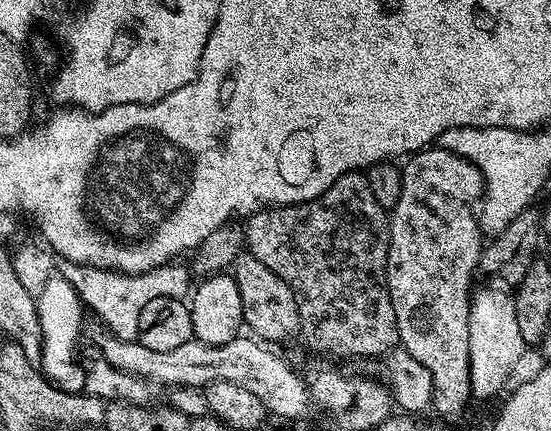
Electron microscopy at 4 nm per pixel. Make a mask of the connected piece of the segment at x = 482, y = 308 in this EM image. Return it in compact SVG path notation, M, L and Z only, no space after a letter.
M482 286L473 291L470 300L470 319L468 320L468 352L470 353L470 393L475 399L494 398L502 390L502 385L510 378L514 365L528 350L524 336L520 336L520 327L516 324L514 295L509 289L498 286Z

